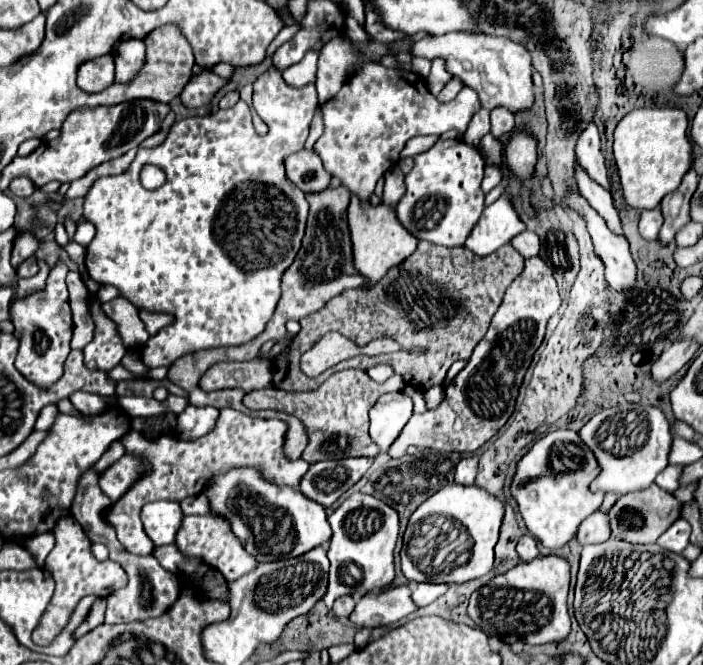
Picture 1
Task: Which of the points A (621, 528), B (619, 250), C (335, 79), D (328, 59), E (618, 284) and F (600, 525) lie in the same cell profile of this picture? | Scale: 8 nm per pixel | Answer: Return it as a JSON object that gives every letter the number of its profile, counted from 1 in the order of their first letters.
{"A":1,"B":2,"C":3,"D":3,"E":2,"F":4}

